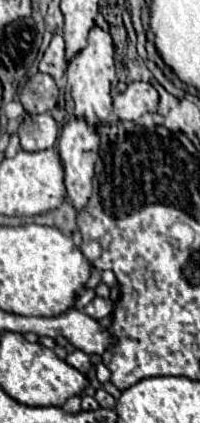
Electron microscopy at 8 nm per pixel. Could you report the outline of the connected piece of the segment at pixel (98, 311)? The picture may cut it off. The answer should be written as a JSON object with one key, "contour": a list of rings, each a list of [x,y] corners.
{"contour":[[[94,297],[86,307],[84,307],[84,313],[90,315],[92,319],[102,319],[106,315],[110,315],[112,311],[112,301],[110,299],[104,299],[104,297]]]}

